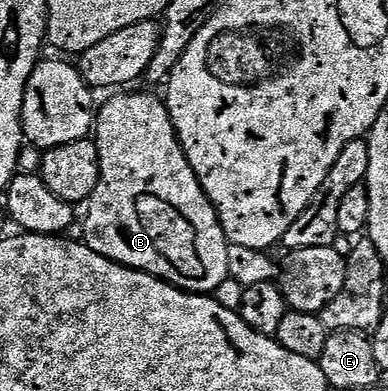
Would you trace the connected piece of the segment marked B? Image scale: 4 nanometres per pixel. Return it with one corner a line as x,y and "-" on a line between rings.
114,92
109,95
106,103
99,105
96,110
96,121
93,123
92,138
98,144
100,156
100,180
96,184
96,192
92,192
88,205
85,207
86,218
82,222
84,236
82,242
92,252
104,256
108,260
118,262
121,266
127,266
133,270
142,270
151,274
153,278
161,278
164,282
171,282
179,290
188,290
192,294
213,295
214,290
230,277
228,268
228,250
230,243
226,240
226,233
222,222
218,219
218,213
214,205
208,200
192,164
188,164
184,148
180,144
178,134
174,131
174,125
170,119
170,113
166,111
166,103
161,97
154,94
126,94
130,92

